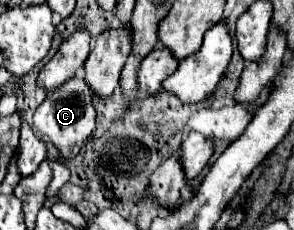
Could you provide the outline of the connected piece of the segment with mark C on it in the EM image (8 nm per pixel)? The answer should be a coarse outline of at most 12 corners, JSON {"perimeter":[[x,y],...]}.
{"perimeter":[[81,76],[49,92],[33,128],[63,158],[95,130],[93,92]]}

